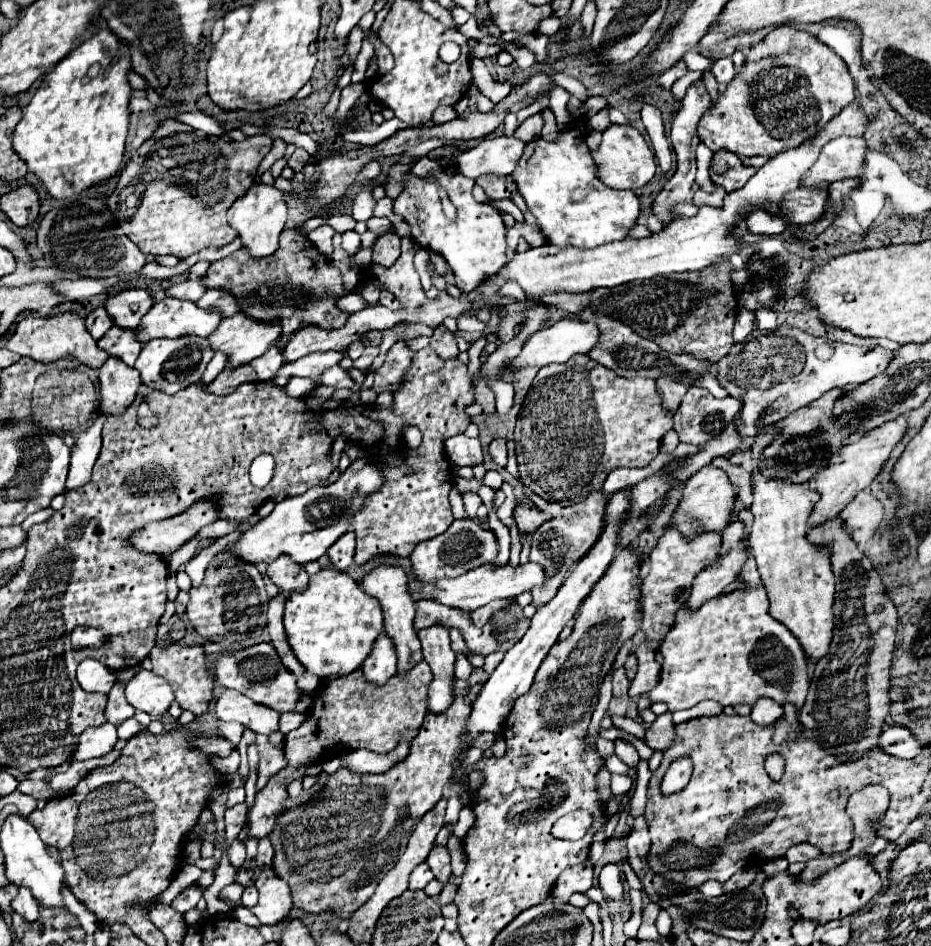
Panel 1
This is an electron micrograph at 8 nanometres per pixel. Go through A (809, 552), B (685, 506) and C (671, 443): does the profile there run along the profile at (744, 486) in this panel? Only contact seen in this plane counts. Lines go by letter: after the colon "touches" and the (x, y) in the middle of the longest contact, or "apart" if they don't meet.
A: touches (752, 488)
B: touches (729, 479)
C: apart

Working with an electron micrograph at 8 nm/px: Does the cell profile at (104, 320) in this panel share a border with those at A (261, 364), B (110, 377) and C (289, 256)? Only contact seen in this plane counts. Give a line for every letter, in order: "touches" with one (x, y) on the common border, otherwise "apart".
A: apart
B: apart
C: apart

